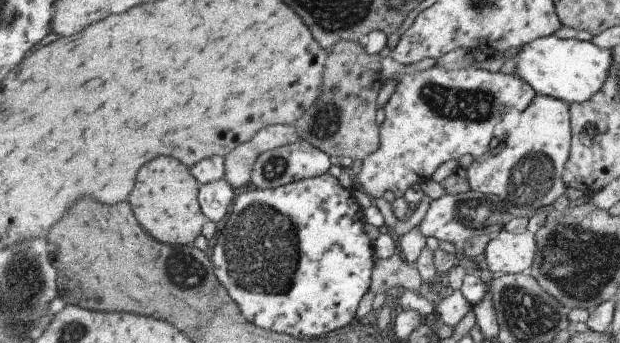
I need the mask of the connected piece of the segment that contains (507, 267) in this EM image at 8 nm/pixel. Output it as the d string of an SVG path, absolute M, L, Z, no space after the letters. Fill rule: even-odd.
M501 230L485 245L483 257L487 271L494 276L529 272L536 255L534 234Z

